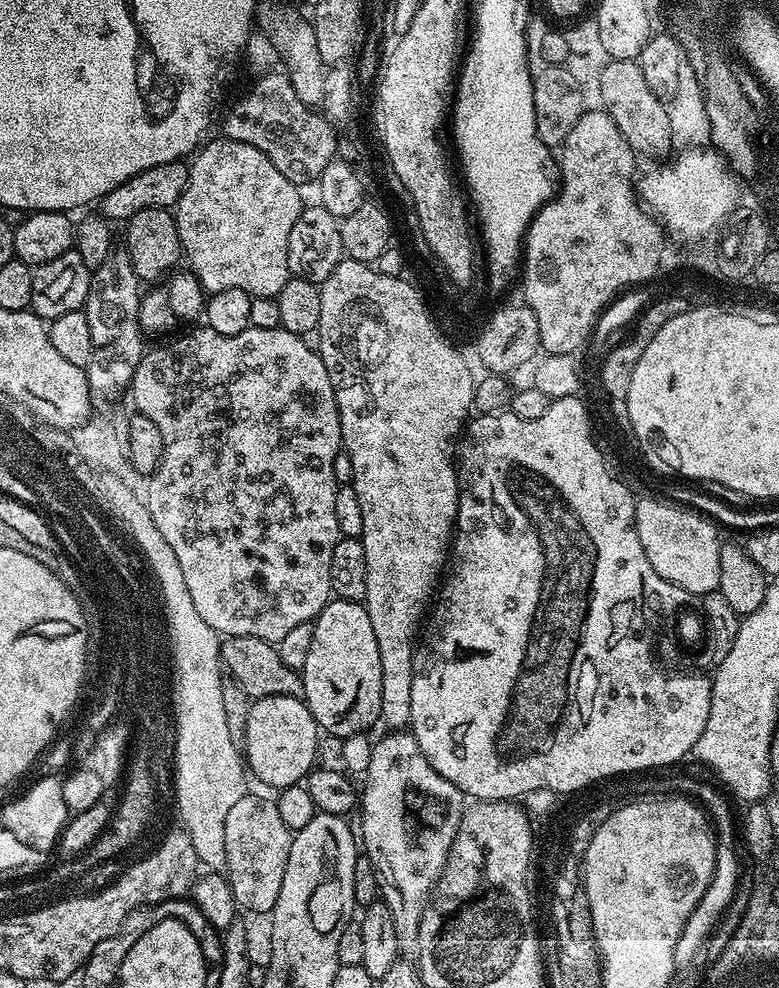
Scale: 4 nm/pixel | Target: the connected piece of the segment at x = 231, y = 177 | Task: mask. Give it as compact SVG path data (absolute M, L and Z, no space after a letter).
M209 139L191 157L188 185L174 209L183 259L186 264L188 260L187 267L198 278L205 293L246 290L252 297L277 296L290 279L288 243L290 230L294 230L302 207L301 189L274 166L262 150L246 142L219 139Z

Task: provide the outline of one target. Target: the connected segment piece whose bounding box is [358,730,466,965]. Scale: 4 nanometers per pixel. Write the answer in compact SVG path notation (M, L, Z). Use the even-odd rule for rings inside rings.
M392 730L384 735L388 736L382 737L376 745L371 745L369 768L362 776L364 813L360 816L358 832L362 837L363 851L379 877L379 887L384 896L389 896L387 906L390 918L394 918L394 931L398 934L399 960L415 965L420 958L422 914L432 896L432 889L444 875L450 846L456 840L458 826L466 811L466 797L458 790L458 786L454 786L454 782L442 778L442 774L438 774L438 770L434 770L434 766L426 762L426 754L422 754L411 731Z

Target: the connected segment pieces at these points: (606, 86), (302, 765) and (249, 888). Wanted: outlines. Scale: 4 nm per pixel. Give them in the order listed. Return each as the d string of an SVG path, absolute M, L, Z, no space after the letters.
M609 59L601 72L598 90L600 90L600 100L604 103L601 104L603 111L608 113L614 126L618 126L622 138L626 138L626 142L637 157L664 158L673 151L669 105L658 99L654 90L650 90L650 82L646 82L646 74L642 74L636 60Z
M264 694L251 705L246 720L246 742L242 751L246 768L272 790L299 784L313 771L316 760L318 725L312 711L299 696Z
M247 794L239 798L226 817L225 860L228 885L237 905L248 914L271 913L278 902L278 890L282 890L282 874L286 874L286 858L290 858L292 833L286 822L278 822L275 799L263 800L260 796Z

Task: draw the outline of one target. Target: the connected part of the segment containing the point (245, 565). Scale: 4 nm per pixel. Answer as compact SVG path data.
M207 326L199 327L185 336L177 335L172 338L177 340L169 344L160 344L152 349L149 347L133 372L130 385L132 408L158 426L164 443L160 464L147 481L146 503L150 518L154 518L154 526L158 526L162 538L170 542L170 550L174 550L178 557L178 566L182 566L186 586L190 589L190 598L194 598L199 616L211 631L221 632L224 638L249 636L278 642L286 638L294 626L315 621L334 596L330 586L330 557L334 555L334 546L341 537L338 517L334 515L334 498L338 487L334 476L334 458L342 451L340 411L334 398L334 386L320 353L310 350L302 336L296 336L285 328L258 330L249 326L242 330L242 334L227 336Z

